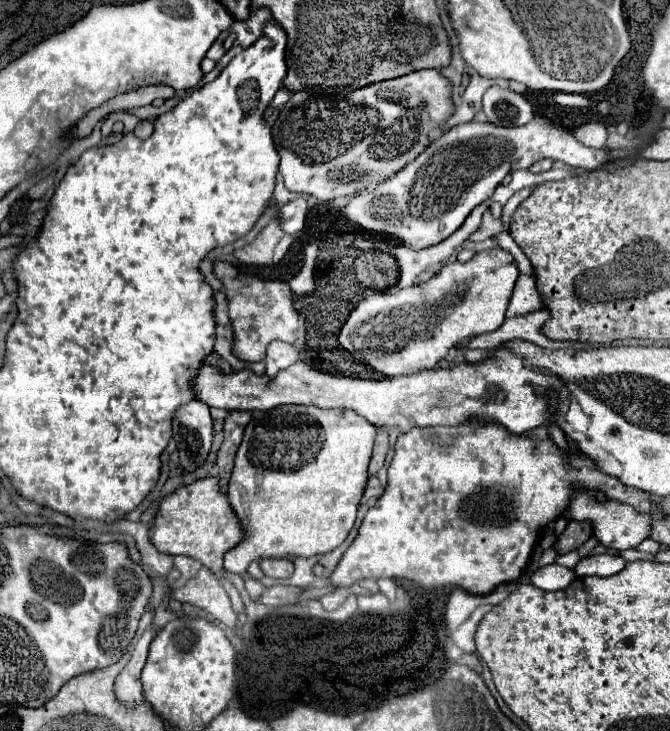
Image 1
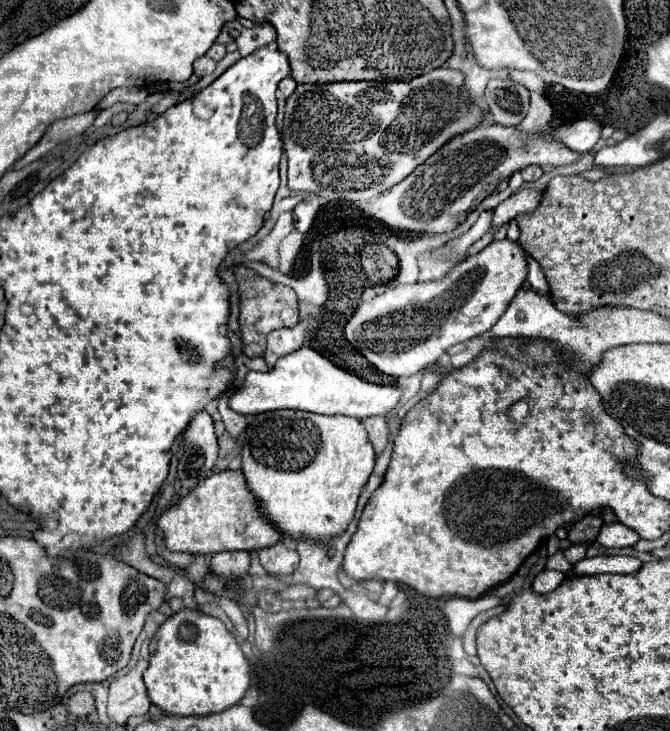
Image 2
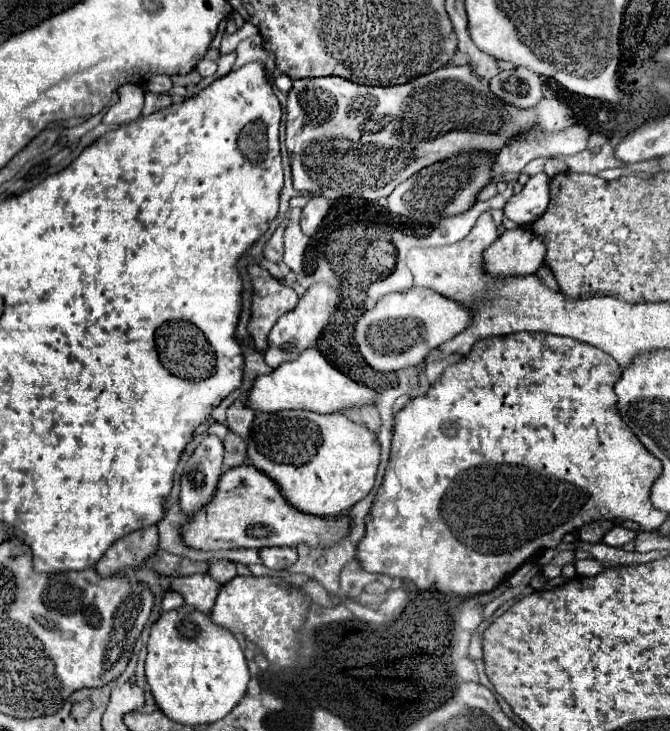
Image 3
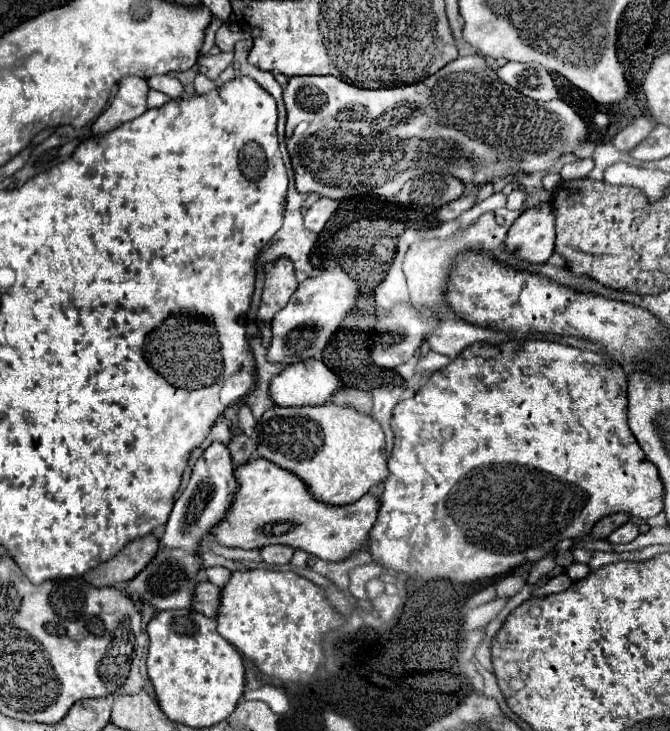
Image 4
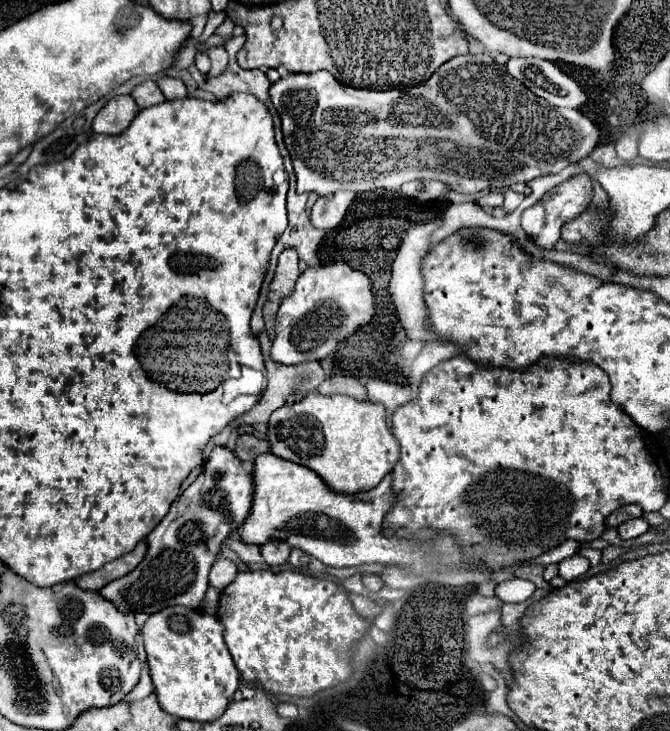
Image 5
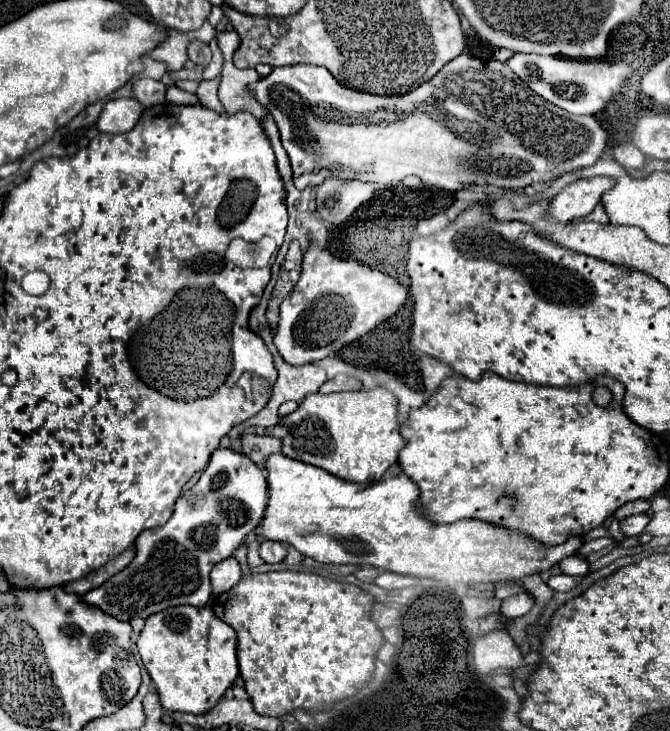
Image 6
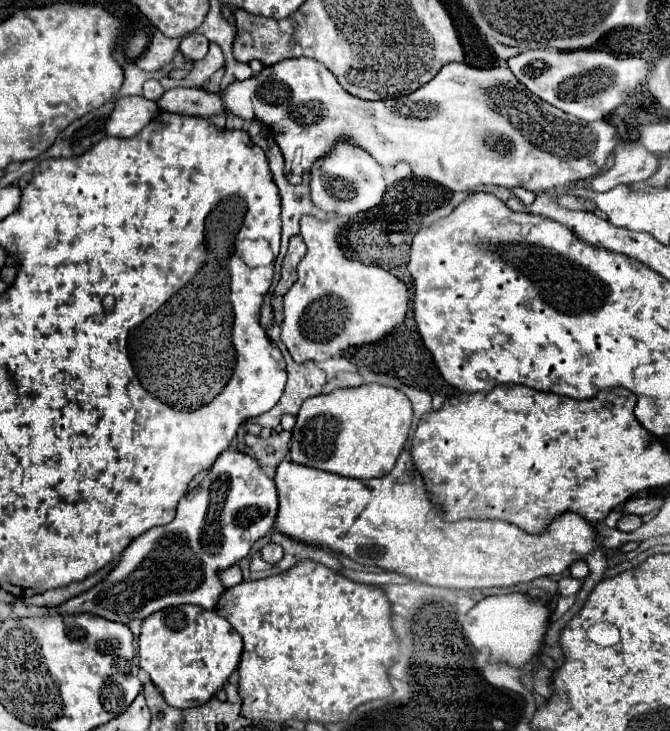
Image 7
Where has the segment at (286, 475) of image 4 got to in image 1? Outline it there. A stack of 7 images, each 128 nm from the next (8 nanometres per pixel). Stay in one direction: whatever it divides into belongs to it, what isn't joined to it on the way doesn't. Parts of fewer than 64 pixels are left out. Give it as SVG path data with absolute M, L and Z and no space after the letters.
M202 478L188 486L178 488L160 502L156 520L150 528L152 544L170 556L188 556L210 568L216 576L222 576L222 556L238 540L242 540L242 528L236 520L228 498L218 492L218 478Z

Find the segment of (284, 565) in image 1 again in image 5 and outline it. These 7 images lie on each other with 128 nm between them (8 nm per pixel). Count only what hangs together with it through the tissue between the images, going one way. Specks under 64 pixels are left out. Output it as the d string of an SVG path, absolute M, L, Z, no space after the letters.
M274 540L274 542L266 542L264 546L260 546L260 552L262 552L266 564L280 566L280 564L286 564L286 560L290 556L290 546L280 540Z

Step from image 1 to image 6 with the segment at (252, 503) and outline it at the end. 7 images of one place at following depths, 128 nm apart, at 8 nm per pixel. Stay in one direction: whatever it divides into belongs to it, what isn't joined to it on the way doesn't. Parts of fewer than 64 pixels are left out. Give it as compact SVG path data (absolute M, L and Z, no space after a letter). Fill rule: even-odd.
M384 388L308 394L298 408L284 418L288 434L282 436L282 454L318 466L346 482L376 482L398 460L398 452L404 448L396 410L398 402L394 394ZM230 556L224 562L216 564L212 568L212 572L210 572L210 580L212 580L214 594L228 592L240 580L240 564L238 564L238 560Z

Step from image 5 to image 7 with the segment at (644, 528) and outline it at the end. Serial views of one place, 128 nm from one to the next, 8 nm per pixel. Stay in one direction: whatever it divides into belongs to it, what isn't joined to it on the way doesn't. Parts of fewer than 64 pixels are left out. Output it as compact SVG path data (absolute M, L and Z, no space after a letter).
M624 514L618 522L618 530L622 530L622 532L634 532L640 526L642 526L642 520L640 520L640 516L634 516L634 514Z

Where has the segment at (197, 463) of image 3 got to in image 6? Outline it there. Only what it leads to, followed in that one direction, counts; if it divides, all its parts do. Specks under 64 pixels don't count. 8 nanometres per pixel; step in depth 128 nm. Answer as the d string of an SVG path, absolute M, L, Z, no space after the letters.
M230 448L214 450L200 480L176 500L170 520L138 536L132 564L100 588L84 594L82 600L118 620L130 620L132 616L148 618L168 606L180 604L206 606L212 594L212 566L230 558L244 538L254 532L264 516L266 504L268 484L264 472L244 454Z

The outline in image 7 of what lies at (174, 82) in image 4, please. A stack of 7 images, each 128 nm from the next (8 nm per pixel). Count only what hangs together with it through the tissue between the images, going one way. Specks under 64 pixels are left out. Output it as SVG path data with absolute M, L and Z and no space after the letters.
M290 58L266 66L250 80L230 84L220 94L212 94L202 88L172 88L158 100L158 106L166 112L202 118L230 110L236 116L254 118L268 124L286 158L284 172L290 184L300 184L302 172L310 172L314 162L332 152L338 142L350 142L368 152L382 168L392 168L400 162L406 162L418 178L432 180L452 192L474 190L474 186L480 184L494 184L504 188L522 186L532 192L542 192L596 176L602 170L608 154L618 144L618 132L612 124L604 120L580 124L578 118L528 92L528 88L518 82L510 68L474 68L464 62L446 64L436 78L406 96L372 102L348 94L324 64L308 58Z

